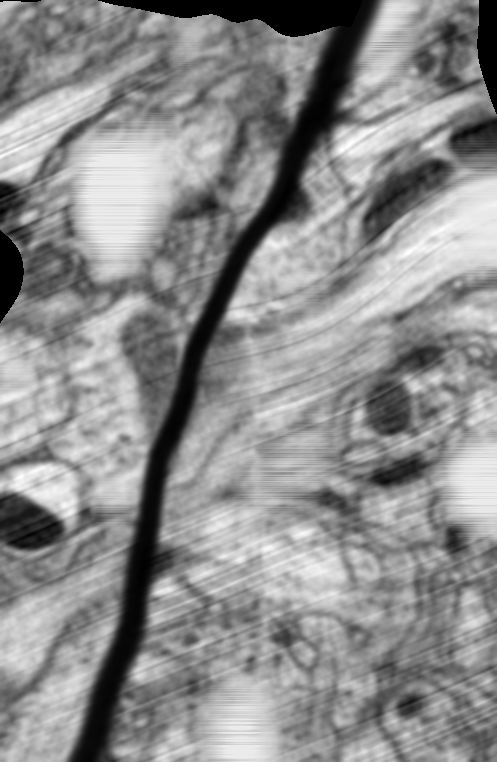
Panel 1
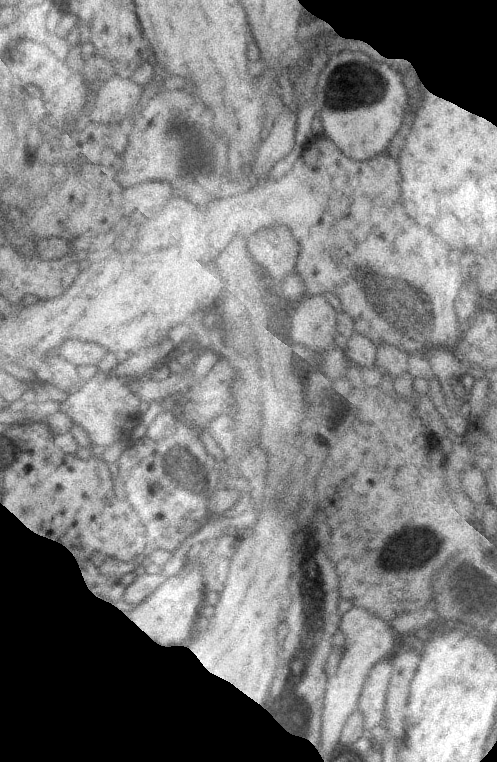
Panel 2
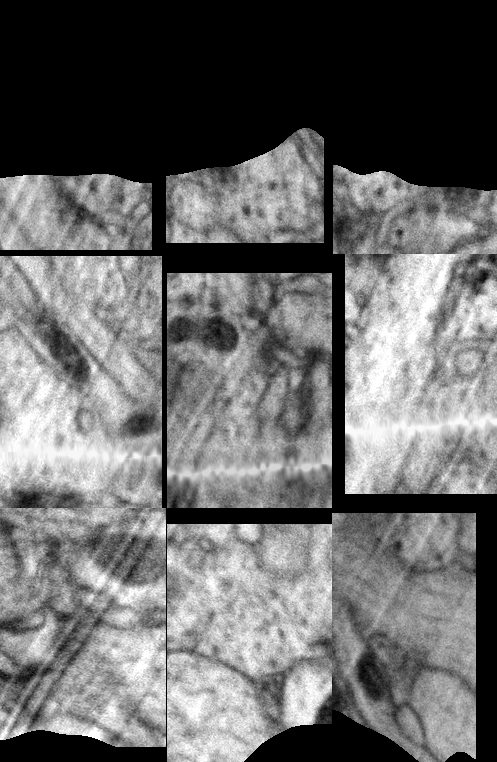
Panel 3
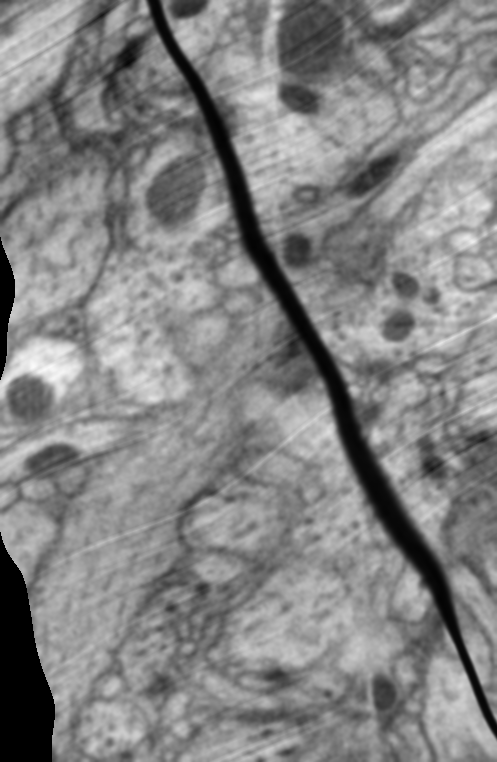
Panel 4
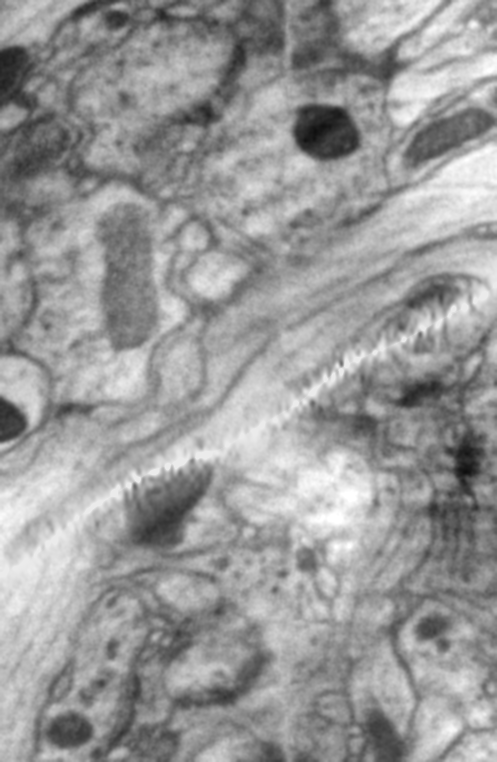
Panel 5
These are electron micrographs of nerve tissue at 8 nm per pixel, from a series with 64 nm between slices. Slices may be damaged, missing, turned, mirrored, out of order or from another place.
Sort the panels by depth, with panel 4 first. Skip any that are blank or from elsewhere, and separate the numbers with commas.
4, 3, 2, 1, 5

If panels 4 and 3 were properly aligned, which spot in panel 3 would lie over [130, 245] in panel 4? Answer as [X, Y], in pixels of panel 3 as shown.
[191, 630]

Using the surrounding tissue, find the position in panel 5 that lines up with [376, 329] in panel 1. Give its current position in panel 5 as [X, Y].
[399, 259]

